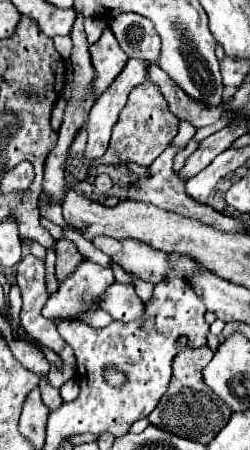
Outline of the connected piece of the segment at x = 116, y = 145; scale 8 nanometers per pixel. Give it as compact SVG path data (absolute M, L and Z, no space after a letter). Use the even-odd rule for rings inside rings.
M143 82L143 86L135 86L129 94L125 108L119 114L117 124L113 126L113 136L105 156L101 158L103 164L127 164L135 162L141 166L149 166L177 136L177 116L169 112L167 100L159 92L157 102L157 86L151 82Z

